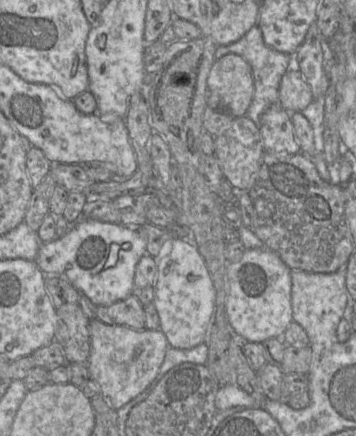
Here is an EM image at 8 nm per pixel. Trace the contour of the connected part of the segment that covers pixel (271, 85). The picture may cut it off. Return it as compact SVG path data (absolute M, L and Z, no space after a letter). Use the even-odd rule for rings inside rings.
M253 26L239 40L231 44L217 46L215 58L218 59L231 53L244 58L251 67L254 80L254 95L245 116L258 125L261 115L272 105L279 103L280 80L287 71L288 64L291 61L290 56L294 55L282 53L267 46L264 43L262 32L258 26Z

